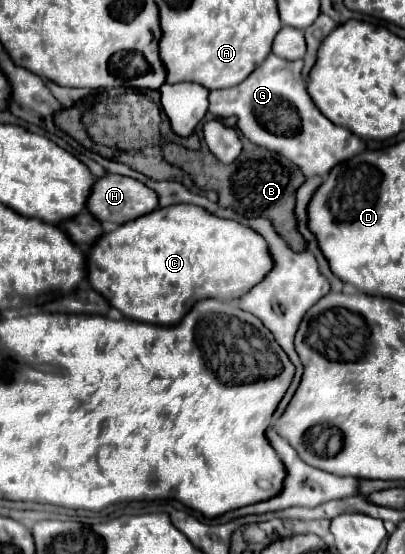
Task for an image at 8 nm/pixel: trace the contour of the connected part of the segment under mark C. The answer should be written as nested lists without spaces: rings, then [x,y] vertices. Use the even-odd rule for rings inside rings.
[[[173,204],[157,208],[153,214],[145,214],[125,226],[121,224],[113,232],[101,234],[101,240],[87,252],[85,268],[91,288],[97,290],[113,308],[117,306],[123,316],[139,322],[171,326],[177,324],[199,300],[235,300],[247,294],[273,268],[273,260],[267,242],[255,230],[241,226],[235,220],[217,218],[199,206]]]

